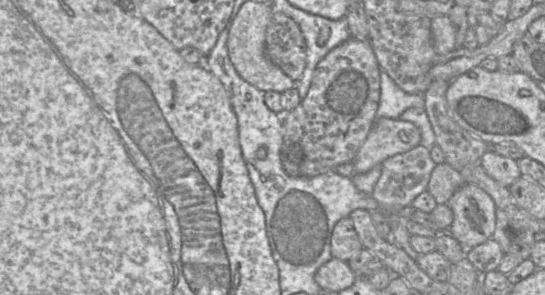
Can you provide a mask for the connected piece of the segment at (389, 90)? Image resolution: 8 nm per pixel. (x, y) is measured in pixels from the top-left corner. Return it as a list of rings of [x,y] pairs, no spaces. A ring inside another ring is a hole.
[[[382,69],[380,71],[380,82],[380,100],[376,112],[377,118],[398,119],[409,108],[424,107],[424,94],[406,93]]]

